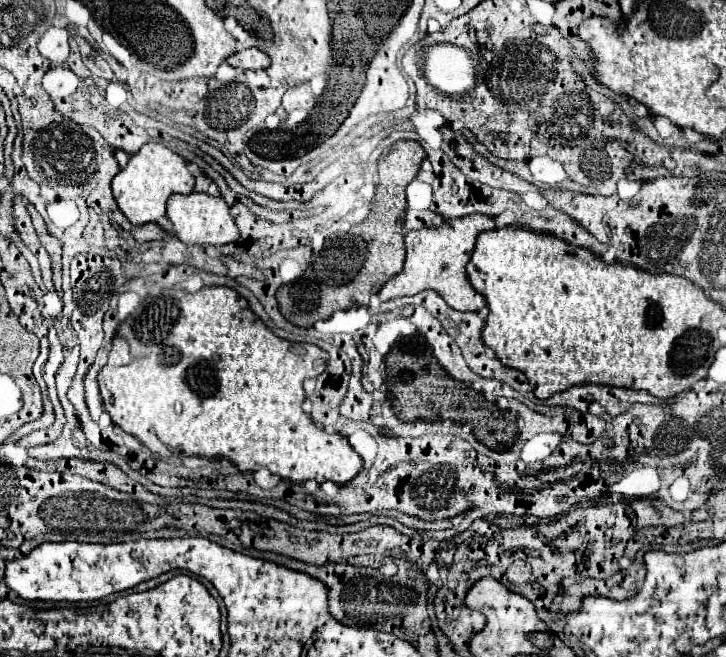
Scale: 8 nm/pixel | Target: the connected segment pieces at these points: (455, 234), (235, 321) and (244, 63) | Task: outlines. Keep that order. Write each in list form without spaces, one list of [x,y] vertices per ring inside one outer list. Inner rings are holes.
[[[466,215],[462,219],[454,221],[444,221],[440,227],[430,227],[430,229],[418,229],[418,231],[406,231],[406,263],[404,269],[394,275],[382,289],[380,289],[380,299],[390,301],[394,297],[404,297],[404,295],[416,295],[424,289],[434,289],[438,291],[444,301],[454,307],[456,311],[478,311],[480,307],[486,305],[484,295],[480,295],[468,281],[466,275],[466,265],[470,261],[476,235],[480,235],[486,229],[494,229],[496,221],[494,217],[488,215]]]
[[[204,287],[198,293],[188,293],[184,289],[162,289],[158,295],[148,297],[118,329],[118,335],[112,341],[112,349],[108,353],[108,363],[100,371],[100,395],[104,399],[104,407],[112,421],[122,427],[126,433],[140,439],[152,453],[158,453],[160,457],[168,457],[168,445],[180,453],[186,455],[200,455],[200,457],[226,457],[234,461],[240,471],[258,471],[268,469],[274,475],[280,475],[282,479],[292,481],[308,481],[316,479],[318,483],[334,481],[334,483],[348,483],[352,477],[356,477],[362,469],[362,457],[352,449],[348,439],[340,433],[326,433],[324,429],[316,427],[312,419],[302,411],[304,403],[304,389],[302,383],[306,377],[316,377],[326,369],[328,353],[320,349],[314,343],[292,343],[288,339],[280,339],[268,329],[262,319],[248,307],[248,301],[238,295],[230,287]]]
[[[258,47],[238,51],[230,55],[226,61],[232,67],[240,67],[240,69],[266,69],[270,65],[270,57],[264,51],[260,51]]]

